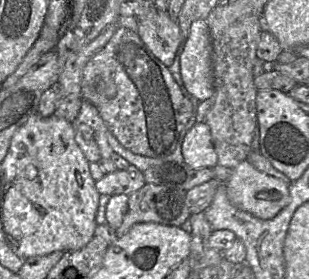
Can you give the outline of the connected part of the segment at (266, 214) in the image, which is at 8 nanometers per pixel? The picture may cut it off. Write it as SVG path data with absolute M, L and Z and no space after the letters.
M248 160L232 169L225 184L230 202L260 219L272 219L290 202L289 184L258 171Z

